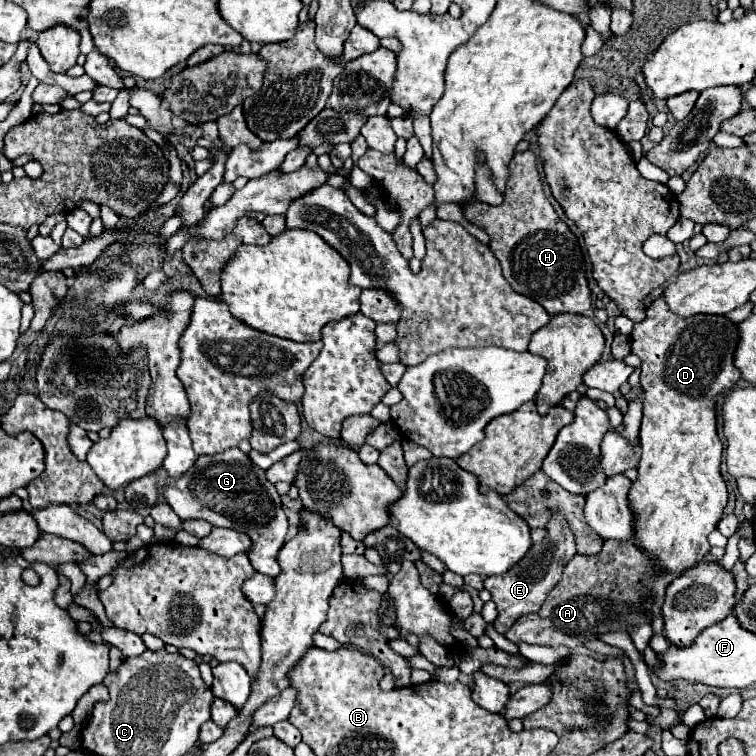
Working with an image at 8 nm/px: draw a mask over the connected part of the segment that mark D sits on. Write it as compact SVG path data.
M658 296L650 308L646 308L646 318L642 322L634 324L634 330L630 334L630 344L632 344L632 352L636 356L640 356L642 360L642 374L640 374L640 384L642 384L642 426L640 426L640 462L638 462L638 478L636 482L632 482L632 488L628 492L628 502L630 508L634 512L634 538L632 542L636 546L640 546L650 560L654 562L654 566L662 572L672 572L672 574L682 574L686 568L696 566L700 560L704 560L704 556L710 552L710 544L708 544L708 534L716 528L718 520L722 518L722 510L728 502L728 492L726 492L726 484L724 478L720 476L720 462L722 462L722 442L716 434L716 396L724 390L724 388L734 388L734 384L740 378L738 368L734 366L734 352L736 352L736 342L738 342L738 330L736 324L726 320L724 316L692 316L692 318L678 318L674 316L668 308L666 302L662 300L662 296Z

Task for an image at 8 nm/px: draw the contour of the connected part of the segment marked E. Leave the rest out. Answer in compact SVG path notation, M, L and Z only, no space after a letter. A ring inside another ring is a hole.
M554 512L554 516L550 516L546 536L542 542L534 542L532 548L526 552L526 556L518 564L514 564L514 568L510 568L506 574L490 576L484 580L484 588L488 588L488 592L492 594L492 600L498 610L498 618L494 622L498 634L504 634L506 628L510 628L510 624L514 624L520 616L540 610L550 588L558 584L564 564L572 560L574 554L576 554L576 542L572 530L568 528L566 516L562 512Z

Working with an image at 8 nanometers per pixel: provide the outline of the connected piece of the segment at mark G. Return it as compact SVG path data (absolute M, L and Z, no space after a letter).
M230 448L216 456L198 456L186 474L182 474L178 480L166 480L162 494L166 504L180 516L180 520L200 518L212 526L224 526L248 534L252 540L248 556L254 570L270 578L280 574L276 554L284 544L288 520L274 484L266 480L264 470L252 464L252 460L240 448Z

